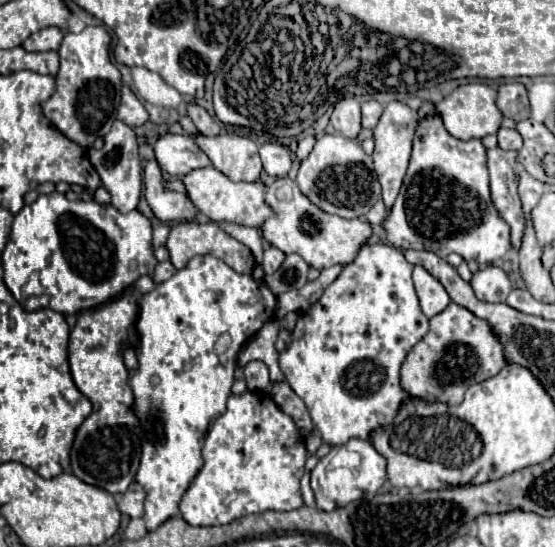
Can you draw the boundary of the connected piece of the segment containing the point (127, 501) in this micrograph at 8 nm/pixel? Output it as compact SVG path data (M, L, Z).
M133 482L129 490L119 500L121 514L127 514L129 518L141 518L143 516L143 502L145 502L145 490L139 482Z

